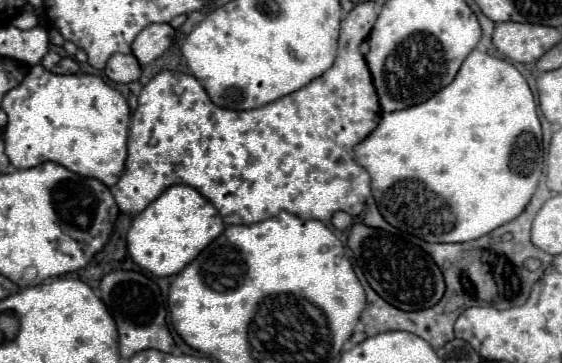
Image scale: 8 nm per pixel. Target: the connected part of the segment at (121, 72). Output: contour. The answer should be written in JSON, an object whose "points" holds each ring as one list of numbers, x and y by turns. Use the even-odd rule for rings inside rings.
{"points":[[115,54,115,56,111,56,111,60,107,62,103,72,109,80,127,84,127,82,133,82,139,78,141,66,135,60,135,56,131,56,131,54]]}

